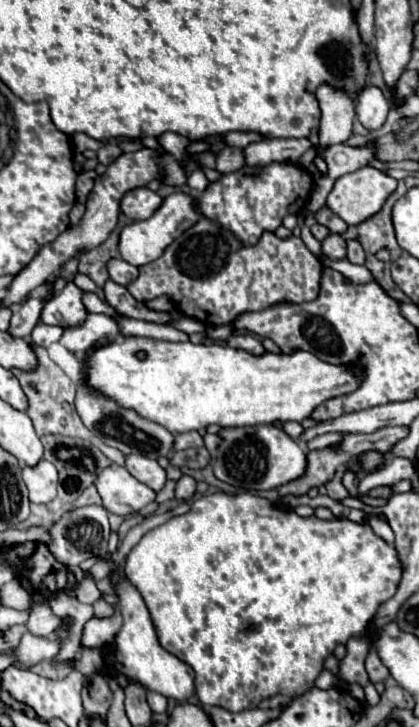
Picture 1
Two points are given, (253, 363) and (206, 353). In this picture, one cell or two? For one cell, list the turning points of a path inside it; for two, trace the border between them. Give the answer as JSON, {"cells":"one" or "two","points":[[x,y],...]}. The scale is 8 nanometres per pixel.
{"cells":"one","points":[[235,374]]}

